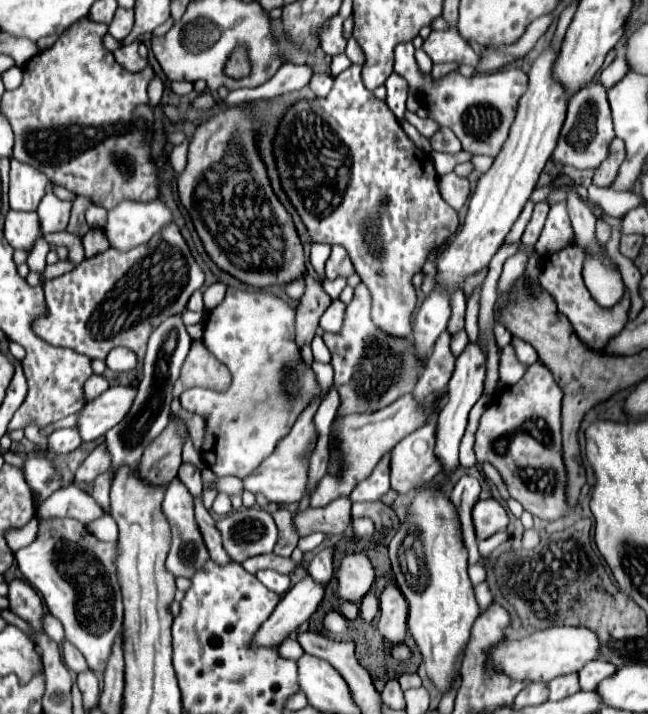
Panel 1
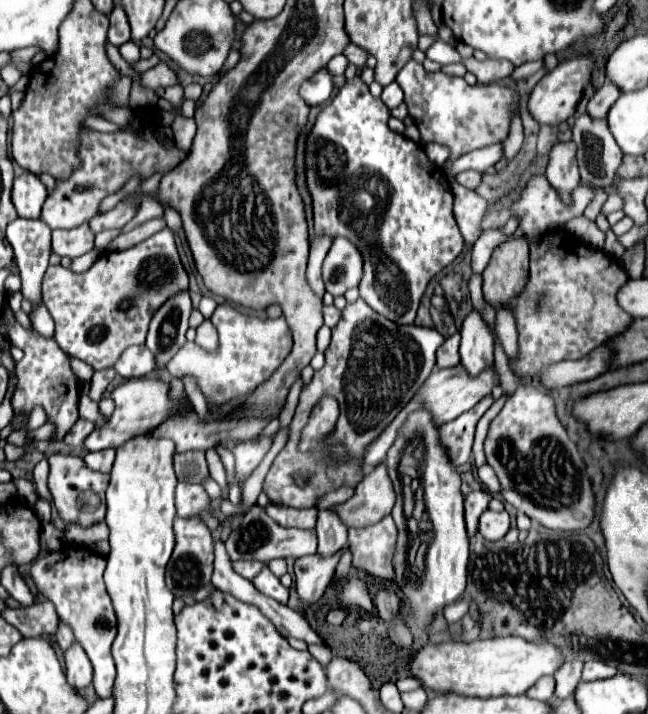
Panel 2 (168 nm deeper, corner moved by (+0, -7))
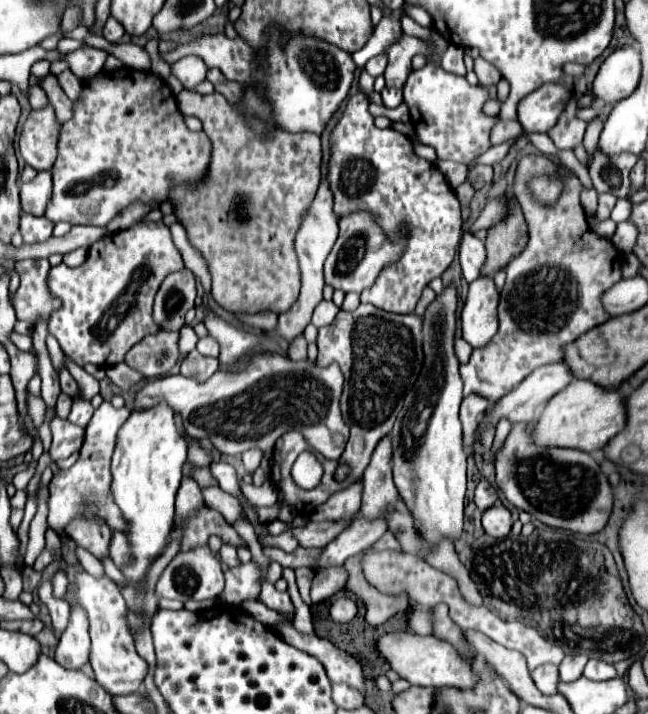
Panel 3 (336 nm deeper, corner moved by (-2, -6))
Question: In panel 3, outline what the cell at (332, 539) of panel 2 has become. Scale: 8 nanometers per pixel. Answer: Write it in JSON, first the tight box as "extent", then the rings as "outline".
{"extent":[311,479,363,521],"outline":[[[359,479],[353,485],[349,485],[347,489],[333,493],[321,507],[317,507],[317,511],[311,515],[311,521],[351,519],[357,513],[357,509],[361,507],[361,491],[363,491],[363,483]]]}

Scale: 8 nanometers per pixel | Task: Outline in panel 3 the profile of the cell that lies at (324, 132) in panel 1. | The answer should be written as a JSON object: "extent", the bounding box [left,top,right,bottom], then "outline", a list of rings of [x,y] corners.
{"extent":[329,93,463,313],"outline":[[[363,93],[349,97],[343,117],[331,135],[333,147],[331,147],[331,159],[329,159],[329,183],[335,195],[335,213],[341,217],[351,211],[369,209],[373,211],[373,215],[377,217],[385,233],[391,237],[395,237],[401,223],[409,225],[407,251],[395,265],[389,265],[385,267],[385,271],[381,271],[373,287],[361,293],[361,303],[371,303],[377,309],[383,309],[389,313],[413,313],[421,297],[421,291],[427,287],[427,283],[435,277],[441,277],[443,271],[455,259],[455,253],[461,241],[461,223],[463,223],[461,209],[459,209],[455,191],[445,181],[443,173],[437,175],[439,169],[433,163],[421,157],[415,157],[411,141],[405,135],[397,133],[395,129],[377,129],[367,107],[369,107],[369,101]]]}

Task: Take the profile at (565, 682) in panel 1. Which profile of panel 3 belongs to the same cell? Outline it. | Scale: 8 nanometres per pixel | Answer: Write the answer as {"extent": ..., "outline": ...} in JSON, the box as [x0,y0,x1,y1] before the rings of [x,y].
{"extent":[559,655,587,681],"outline":[[[567,655],[559,665],[561,681],[575,681],[583,675],[583,667],[587,663],[585,655]]]}

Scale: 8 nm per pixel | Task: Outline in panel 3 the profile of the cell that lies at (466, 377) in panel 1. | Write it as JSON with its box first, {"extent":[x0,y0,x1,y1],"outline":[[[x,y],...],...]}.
{"extent":[461,277,499,349],"outline":[[[477,277],[469,283],[469,293],[461,311],[463,339],[475,349],[493,339],[497,333],[497,301],[499,293],[493,277]]]}

